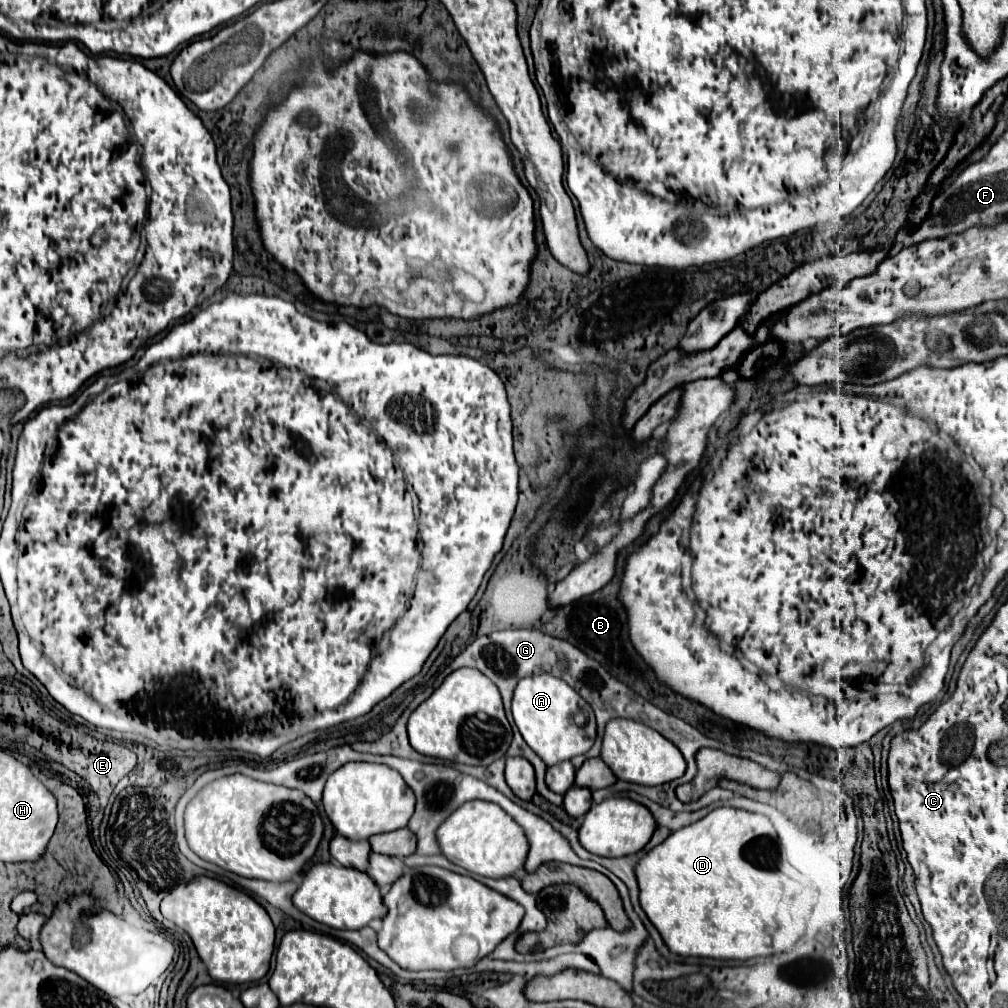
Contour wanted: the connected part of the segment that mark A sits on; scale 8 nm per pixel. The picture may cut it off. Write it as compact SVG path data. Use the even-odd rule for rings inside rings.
M539 674L519 680L513 696L513 720L529 744L529 748L547 764L559 764L565 760L571 760L573 756L587 754L587 750L593 746L597 736L595 716L591 706L561 678L555 678L551 674ZM583 712L587 716L587 724L579 726L575 724L575 714Z

